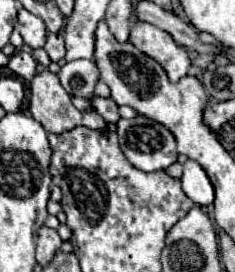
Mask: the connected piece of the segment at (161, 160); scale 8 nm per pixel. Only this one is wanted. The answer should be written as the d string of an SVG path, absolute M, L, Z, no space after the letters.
M135 116L117 122L117 136L125 158L141 172L165 170L177 162L173 134L155 120Z

